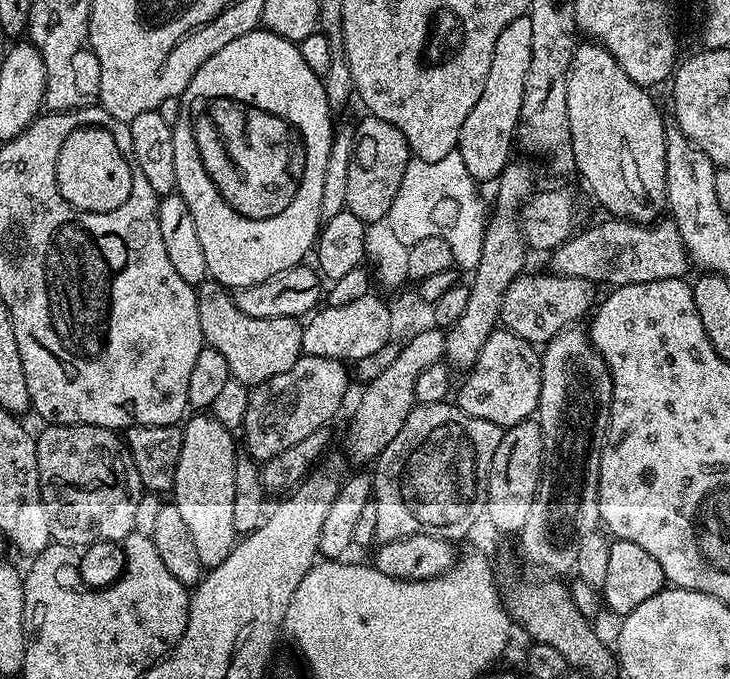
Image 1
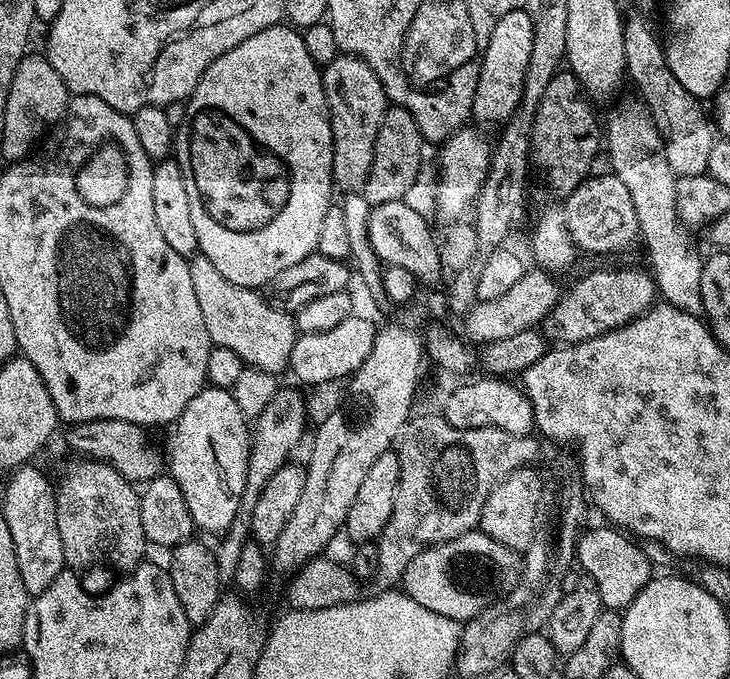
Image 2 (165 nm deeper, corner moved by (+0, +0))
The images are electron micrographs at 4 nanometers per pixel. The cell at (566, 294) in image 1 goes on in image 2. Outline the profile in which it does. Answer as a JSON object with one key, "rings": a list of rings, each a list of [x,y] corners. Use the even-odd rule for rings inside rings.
{"rings":[[[600,268],[565,287],[560,300],[542,321],[542,332],[549,341],[567,346],[626,326],[657,303],[656,282],[651,271],[640,268]]]}

